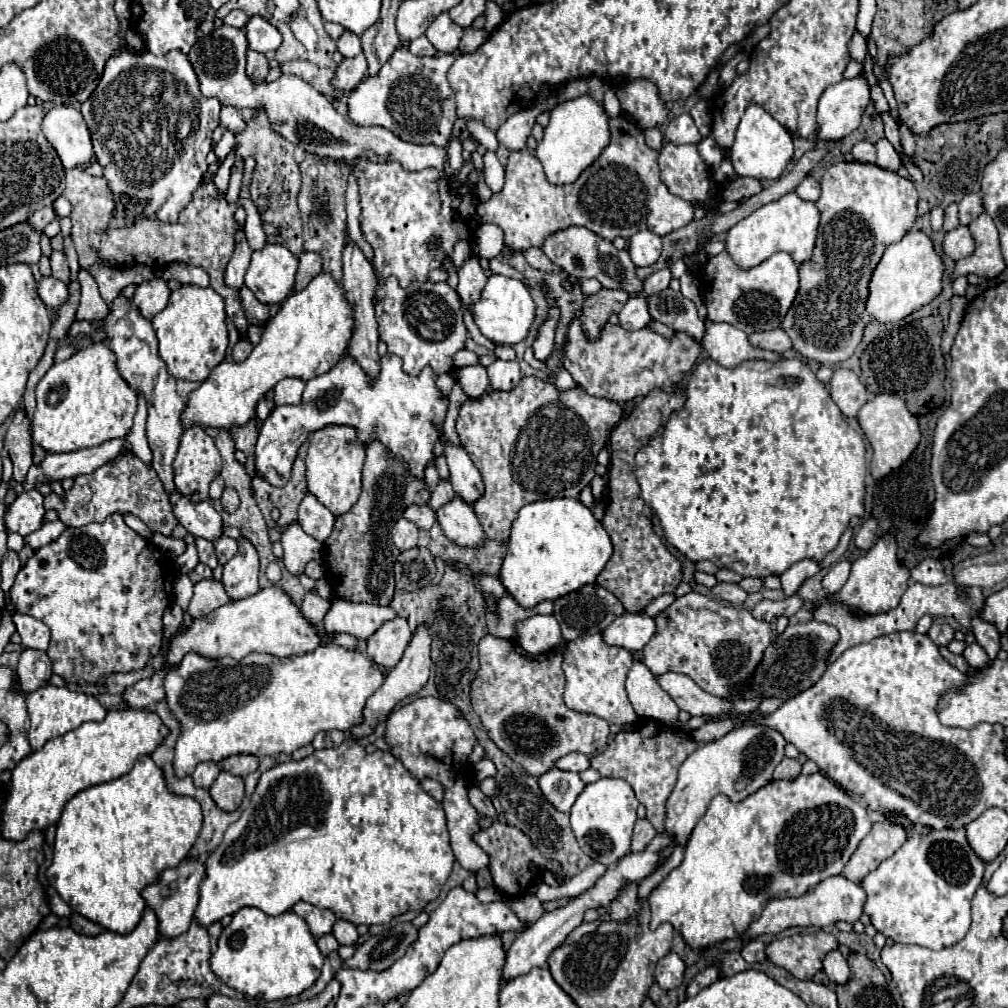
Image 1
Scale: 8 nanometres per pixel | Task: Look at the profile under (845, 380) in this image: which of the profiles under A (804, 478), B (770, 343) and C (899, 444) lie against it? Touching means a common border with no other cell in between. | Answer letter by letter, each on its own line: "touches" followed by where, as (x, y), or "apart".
A: touches (836, 404)
B: apart
C: touches (861, 407)

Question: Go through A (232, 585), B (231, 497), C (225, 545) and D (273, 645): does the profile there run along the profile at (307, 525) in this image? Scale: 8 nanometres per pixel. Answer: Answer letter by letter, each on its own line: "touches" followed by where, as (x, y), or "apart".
A: apart
B: apart
C: apart
D: apart

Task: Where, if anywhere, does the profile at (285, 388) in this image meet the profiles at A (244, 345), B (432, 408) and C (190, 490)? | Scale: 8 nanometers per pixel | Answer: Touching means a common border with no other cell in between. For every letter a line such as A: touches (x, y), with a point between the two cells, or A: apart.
A: apart
B: touches (294, 404)
C: apart

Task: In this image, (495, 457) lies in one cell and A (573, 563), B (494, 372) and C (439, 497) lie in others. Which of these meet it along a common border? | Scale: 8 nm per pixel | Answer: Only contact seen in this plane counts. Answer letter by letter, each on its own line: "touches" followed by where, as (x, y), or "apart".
A: touches (536, 501)
B: touches (506, 391)
C: apart

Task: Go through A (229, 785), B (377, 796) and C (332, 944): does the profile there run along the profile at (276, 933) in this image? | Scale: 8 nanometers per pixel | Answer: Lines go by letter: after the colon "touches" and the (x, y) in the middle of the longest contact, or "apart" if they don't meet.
A: apart
B: touches (261, 910)
C: touches (319, 948)

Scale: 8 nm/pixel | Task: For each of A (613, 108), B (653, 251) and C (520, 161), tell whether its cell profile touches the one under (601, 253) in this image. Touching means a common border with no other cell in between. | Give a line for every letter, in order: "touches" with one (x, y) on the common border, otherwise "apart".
A: apart
B: touches (630, 258)
C: touches (577, 225)

